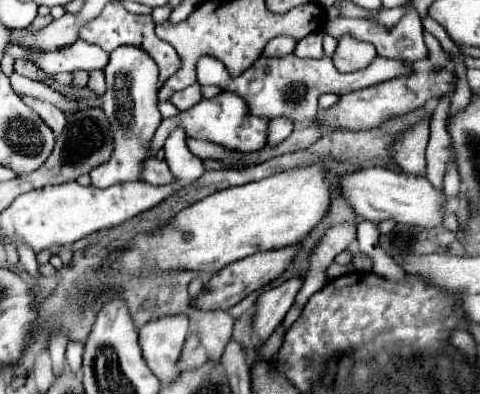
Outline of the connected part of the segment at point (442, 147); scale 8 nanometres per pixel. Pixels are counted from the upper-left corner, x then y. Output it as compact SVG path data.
M445 95L435 108L435 114L431 118L431 136L427 144L427 178L435 188L443 186L443 176L447 170L447 164L451 160L451 136L447 132L447 112L452 95Z

